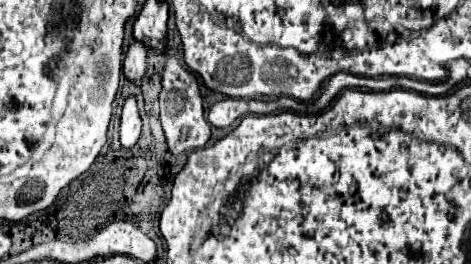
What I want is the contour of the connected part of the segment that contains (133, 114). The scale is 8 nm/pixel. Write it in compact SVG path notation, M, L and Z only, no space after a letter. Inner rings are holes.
M129 97L123 105L123 115L121 115L121 145L125 149L133 149L135 143L139 141L141 135L141 117L137 111L135 97Z

